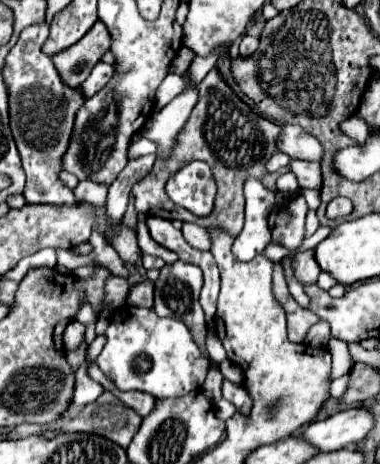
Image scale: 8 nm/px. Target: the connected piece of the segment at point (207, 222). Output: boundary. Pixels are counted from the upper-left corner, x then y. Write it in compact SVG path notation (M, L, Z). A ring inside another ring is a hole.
M214 67L198 85L198 103L192 109L192 115L188 117L184 131L180 131L180 139L176 139L176 147L172 147L172 155L168 159L156 159L152 171L132 187L136 213L158 215L168 221L196 223L206 229L224 227L226 231L232 231L232 235L238 235L244 225L244 193L242 193L244 183L248 177L262 179L270 175L266 171L266 161L276 153L276 135L280 135L280 127L256 115L228 87L222 73ZM194 159L202 159L210 165L218 185L214 211L208 217L194 217L190 211L184 209L170 209L170 203L162 201L162 191L168 177Z

